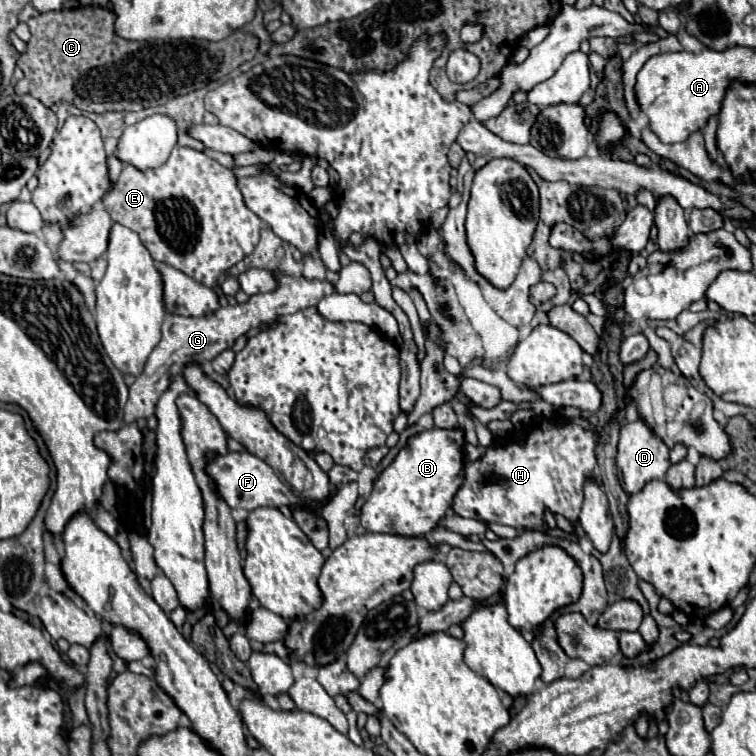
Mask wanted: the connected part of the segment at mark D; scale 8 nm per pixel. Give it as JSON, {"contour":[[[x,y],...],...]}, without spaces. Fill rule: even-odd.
{"contour":[[[643,420],[637,422],[625,422],[621,426],[621,438],[619,438],[619,452],[617,452],[617,466],[621,472],[621,484],[627,496],[637,494],[643,490],[645,484],[651,480],[665,480],[665,474],[671,466],[669,462],[669,450],[661,440],[649,432],[649,426]]]}

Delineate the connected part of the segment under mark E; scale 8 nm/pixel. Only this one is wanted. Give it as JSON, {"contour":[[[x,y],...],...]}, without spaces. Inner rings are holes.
{"contour":[[[175,146],[169,160],[159,168],[149,168],[143,172],[131,164],[125,164],[113,192],[105,194],[103,204],[115,222],[139,234],[155,262],[165,262],[209,288],[215,286],[231,266],[253,252],[263,224],[261,218],[245,206],[233,170],[221,166],[203,152],[183,146]]]}

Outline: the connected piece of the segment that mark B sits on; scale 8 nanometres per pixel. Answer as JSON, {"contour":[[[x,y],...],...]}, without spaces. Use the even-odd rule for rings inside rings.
{"contour":[[[425,430],[409,438],[389,468],[373,484],[373,492],[361,508],[361,526],[367,532],[399,534],[407,538],[427,536],[445,516],[463,480],[463,430]]]}

